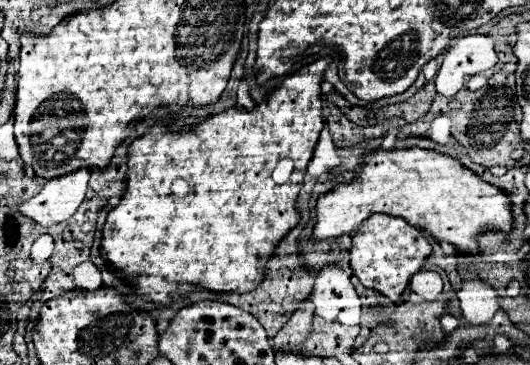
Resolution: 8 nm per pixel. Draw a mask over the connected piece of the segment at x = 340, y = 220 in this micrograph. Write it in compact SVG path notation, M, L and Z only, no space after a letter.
M420 147L400 151L378 149L368 153L358 179L338 185L334 191L318 199L314 239L326 241L350 233L374 213L402 217L416 229L430 233L436 241L446 241L472 255L478 253L476 239L484 231L496 229L508 235L514 223L512 205L504 191L482 181L454 157Z

